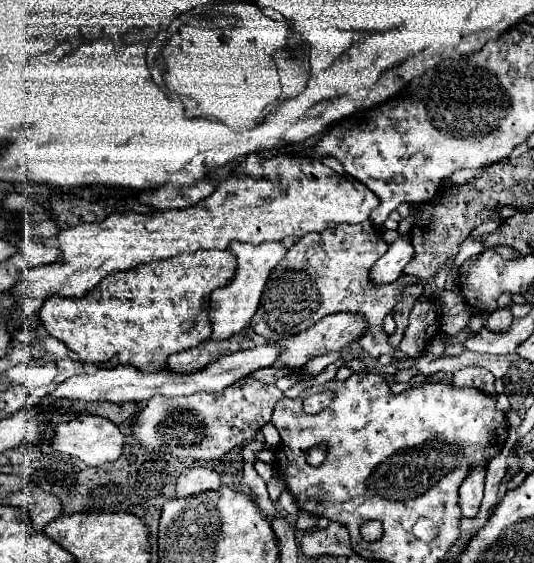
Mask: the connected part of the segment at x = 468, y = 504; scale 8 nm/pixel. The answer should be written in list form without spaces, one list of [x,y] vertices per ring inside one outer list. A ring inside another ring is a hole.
[[[485,467],[471,469],[471,475],[463,481],[459,489],[459,507],[465,517],[475,517],[483,499],[483,481],[485,481]]]

